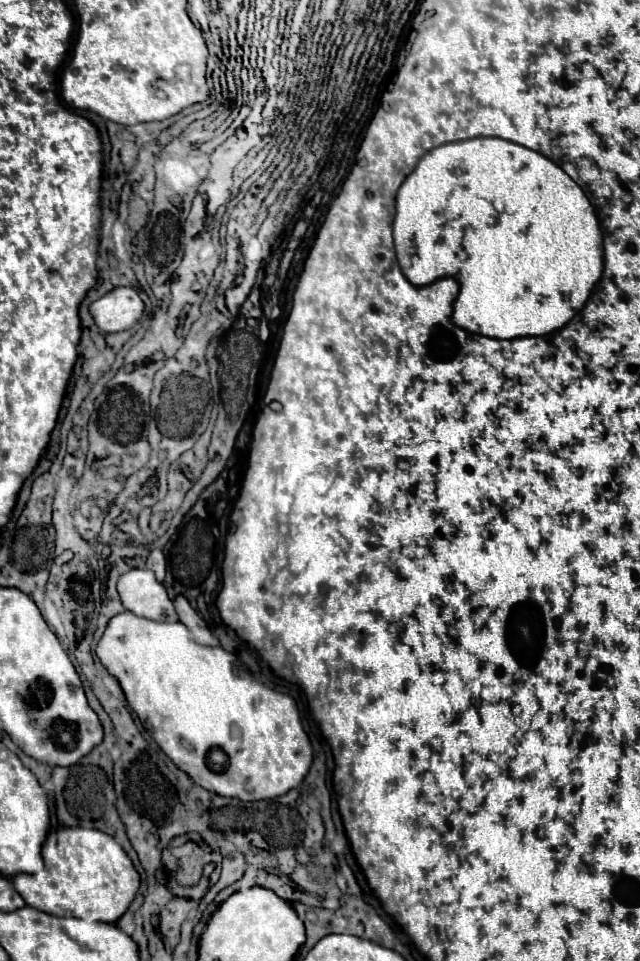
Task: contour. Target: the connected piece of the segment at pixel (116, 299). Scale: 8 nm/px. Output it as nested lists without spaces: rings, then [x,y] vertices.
[[[114,288],[90,304],[90,314],[104,334],[124,332],[142,318],[144,302],[134,288]]]

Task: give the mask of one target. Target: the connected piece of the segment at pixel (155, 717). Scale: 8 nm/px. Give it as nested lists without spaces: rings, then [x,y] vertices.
[[[130,612],[114,616],[96,646],[96,656],[118,678],[124,696],[162,752],[208,792],[244,802],[278,798],[296,788],[312,764],[312,744],[300,724],[296,702],[266,688],[222,646],[210,648],[190,640],[182,622],[152,622]]]

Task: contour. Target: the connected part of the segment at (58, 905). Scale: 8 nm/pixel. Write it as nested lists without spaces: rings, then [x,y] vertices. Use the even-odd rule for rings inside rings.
[[[80,826],[59,827],[56,834],[55,831],[48,834],[41,854],[44,856],[44,869],[46,866],[48,872],[42,872],[38,876],[18,874],[14,878],[14,888],[18,890],[18,894],[22,894],[28,906],[52,916],[74,916],[86,922],[115,924],[119,928],[116,922],[134,900],[140,888],[140,876],[134,870],[128,854],[114,842],[114,838],[110,838],[108,834],[102,834],[100,830],[86,830]]]

